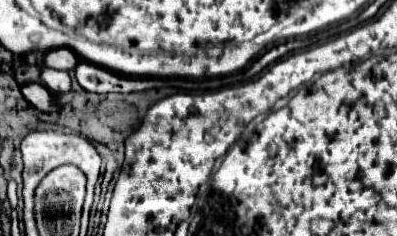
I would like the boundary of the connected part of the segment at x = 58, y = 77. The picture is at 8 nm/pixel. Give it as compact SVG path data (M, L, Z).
M43 67L41 71L41 81L47 89L51 89L57 95L63 95L71 89L71 77L67 71L55 71L49 67Z

